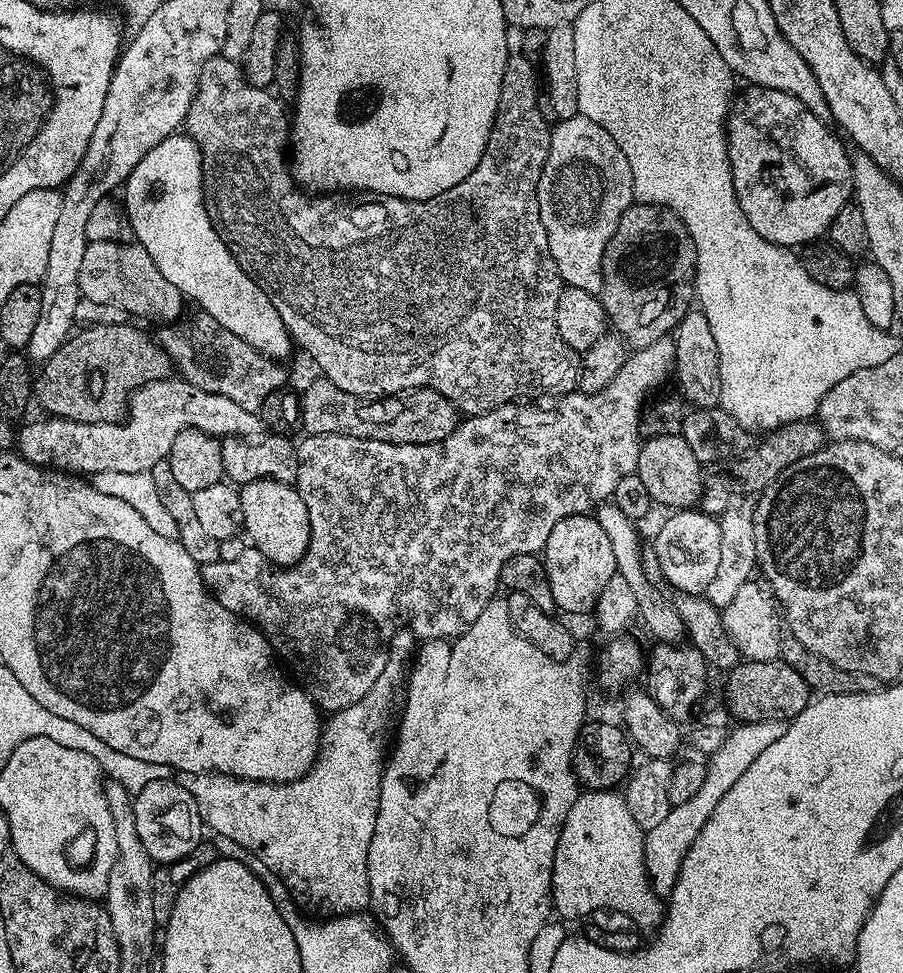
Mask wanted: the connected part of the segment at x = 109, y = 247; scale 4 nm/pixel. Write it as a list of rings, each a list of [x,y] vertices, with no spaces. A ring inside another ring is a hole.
[[[90,242],[82,257],[82,270],[78,270],[78,286],[81,297],[99,304],[114,303],[126,310],[129,317],[145,316],[148,320],[175,322],[186,305],[186,297],[174,282],[166,282],[162,270],[154,266],[154,258],[135,242]]]

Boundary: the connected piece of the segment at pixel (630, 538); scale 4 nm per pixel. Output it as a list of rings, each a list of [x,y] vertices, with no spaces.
[[[611,502],[601,503],[595,509],[594,515],[598,526],[606,530],[606,538],[610,538],[610,546],[614,549],[616,575],[626,578],[626,583],[630,585],[630,591],[634,594],[639,623],[642,622],[648,627],[653,641],[663,644],[681,643],[686,636],[681,615],[671,604],[669,597],[650,586],[642,574],[642,540],[636,534],[637,525],[630,518],[626,518],[626,514],[622,514],[622,510],[618,510],[618,506]]]

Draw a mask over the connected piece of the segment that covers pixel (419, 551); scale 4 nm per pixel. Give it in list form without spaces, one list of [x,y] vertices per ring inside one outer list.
[[[665,338],[645,348],[635,349],[622,370],[618,370],[618,374],[614,374],[614,378],[602,390],[577,390],[561,395],[557,399],[560,401],[549,408],[539,408],[536,402],[503,404],[489,412],[480,412],[477,416],[461,419],[456,429],[437,444],[391,444],[388,440],[369,440],[363,435],[305,435],[304,441],[301,439],[298,444],[298,474],[294,481],[295,490],[302,502],[306,502],[306,510],[310,514],[310,542],[304,557],[297,564],[273,566],[257,548],[248,546],[239,558],[234,558],[231,562],[219,559],[203,565],[200,576],[204,580],[204,586],[212,599],[226,606],[226,610],[259,628],[268,639],[273,653],[296,671],[295,679],[317,708],[331,714],[340,712],[346,706],[354,706],[370,690],[370,686],[378,682],[378,674],[382,674],[382,666],[386,666],[388,661],[386,642],[391,641],[394,633],[401,631],[400,620],[408,620],[407,627],[424,642],[461,636],[497,595],[500,571],[507,560],[518,554],[539,553],[546,546],[546,538],[550,538],[550,530],[554,530],[554,526],[562,518],[591,513],[597,505],[612,497],[614,486],[618,486],[622,478],[635,473],[642,443],[640,422],[649,399],[647,396],[670,380],[675,367],[675,339]]]

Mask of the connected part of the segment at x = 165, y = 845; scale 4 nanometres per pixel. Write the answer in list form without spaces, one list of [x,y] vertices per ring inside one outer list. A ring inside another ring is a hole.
[[[175,779],[150,782],[141,792],[135,793],[133,806],[138,837],[157,865],[170,865],[201,844],[203,836],[200,835],[205,834],[206,827],[200,820],[198,805],[190,792],[176,784]]]

